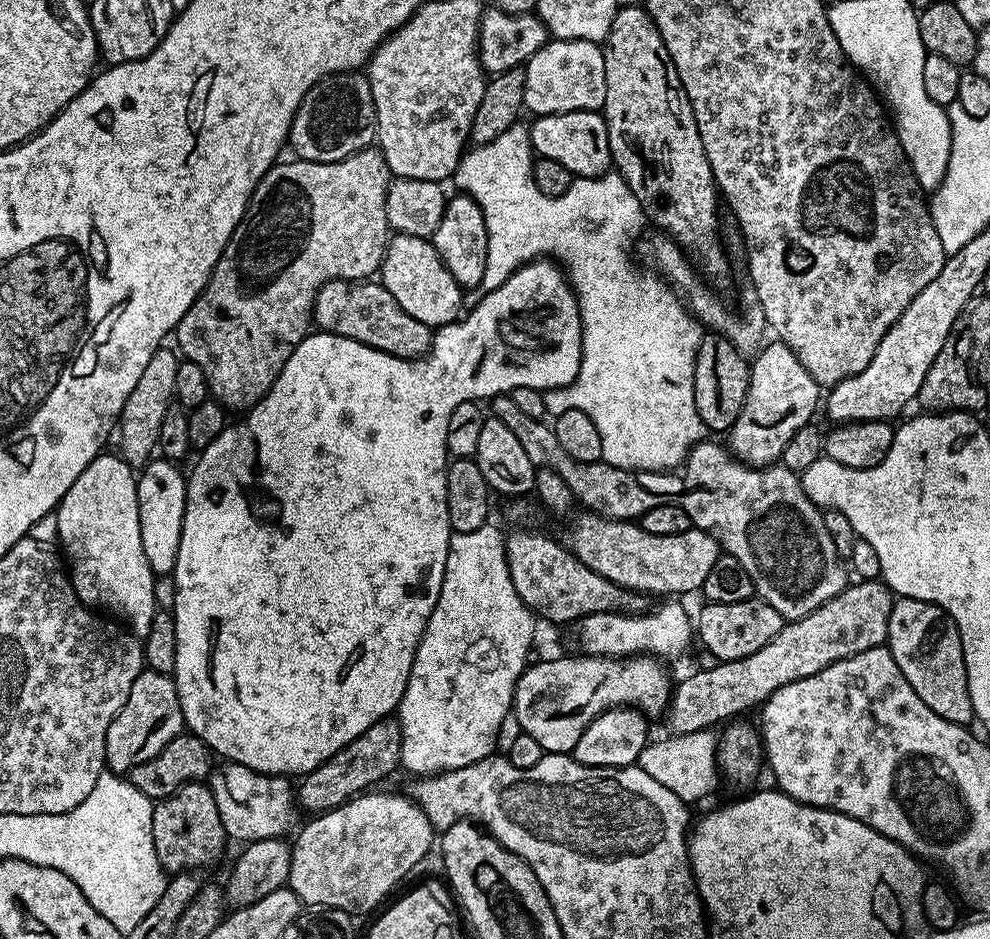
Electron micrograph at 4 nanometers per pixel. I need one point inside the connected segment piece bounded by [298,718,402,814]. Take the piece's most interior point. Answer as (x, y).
(372, 756)

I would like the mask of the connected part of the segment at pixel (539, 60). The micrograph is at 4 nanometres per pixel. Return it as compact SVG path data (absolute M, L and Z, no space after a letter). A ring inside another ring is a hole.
M549 39L523 65L524 107L536 116L563 112L594 112L606 102L604 49L595 40Z

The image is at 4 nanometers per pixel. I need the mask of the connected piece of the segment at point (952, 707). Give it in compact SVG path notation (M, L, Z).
M909 596L897 599L890 610L886 647L894 662L898 662L898 670L906 674L906 682L914 686L918 698L922 698L922 702L926 702L934 714L955 724L968 726L973 723L974 713L962 642L958 626L945 608L940 608L929 600Z

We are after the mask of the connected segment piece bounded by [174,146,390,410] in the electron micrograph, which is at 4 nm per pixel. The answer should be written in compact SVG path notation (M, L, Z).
M379 147L363 148L361 152L350 154L336 164L319 164L299 158L292 158L289 164L284 163L273 164L272 169L258 182L248 203L248 209L244 211L244 216L232 231L230 242L226 246L226 250L222 250L206 286L200 291L198 298L190 306L190 310L186 310L186 314L178 322L174 333L174 341L176 340L177 344L175 347L178 349L179 355L185 360L194 362L194 366L199 366L202 369L202 374L206 374L211 399L217 400L228 410L253 408L268 393L270 386L278 378L282 366L286 366L290 354L294 354L296 347L303 342L305 336L309 335L310 329L313 327L312 307L316 301L318 290L322 290L322 286L331 280L364 282L375 277L379 273L380 265L384 263L384 251L388 249L390 229L386 218L386 194L390 183L390 173Z

